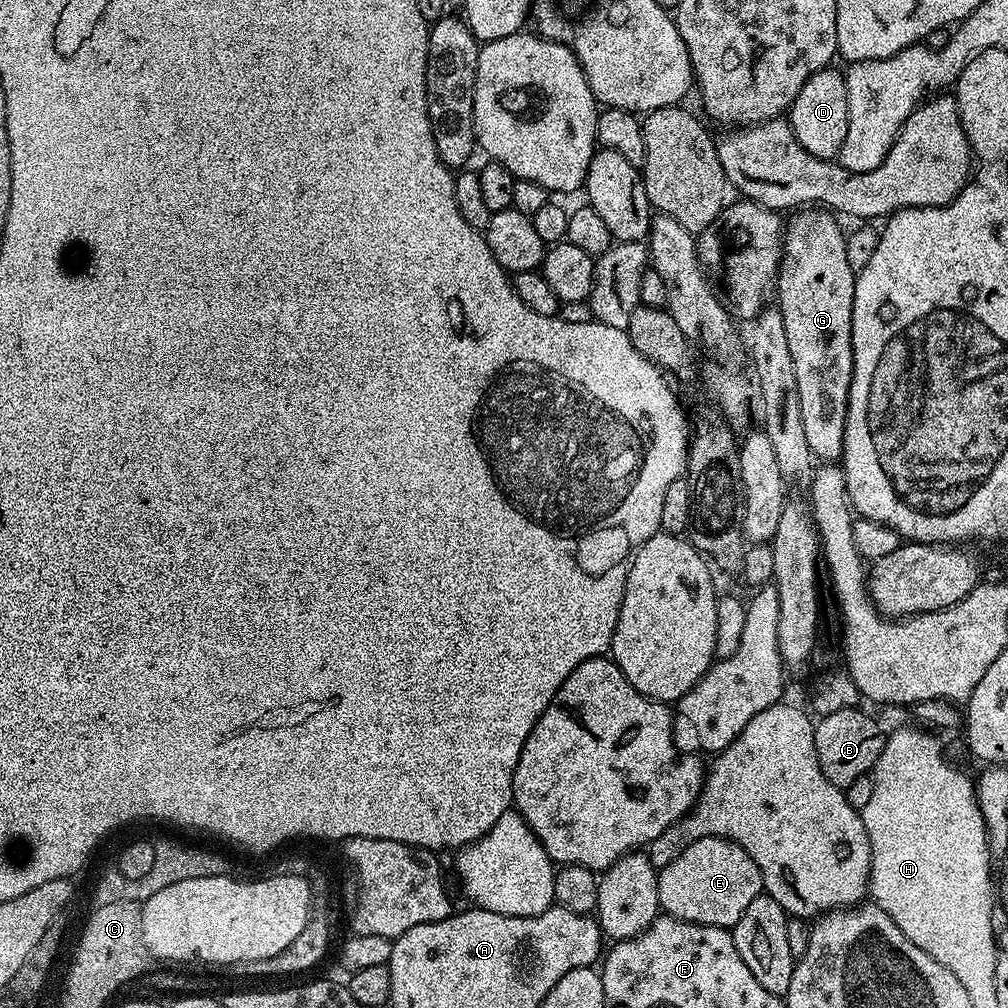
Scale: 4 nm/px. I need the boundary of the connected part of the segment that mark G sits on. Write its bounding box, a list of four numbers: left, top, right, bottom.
[774,206,856,462]

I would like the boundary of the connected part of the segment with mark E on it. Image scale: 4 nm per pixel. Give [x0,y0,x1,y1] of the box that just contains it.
[658,836,763,930]

